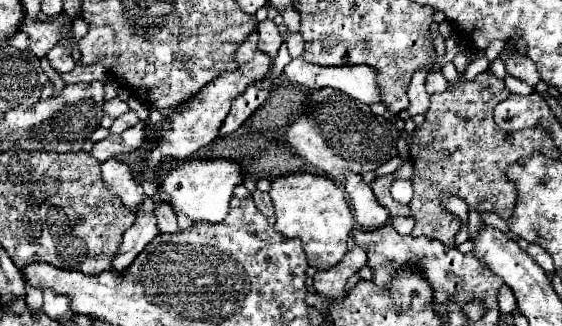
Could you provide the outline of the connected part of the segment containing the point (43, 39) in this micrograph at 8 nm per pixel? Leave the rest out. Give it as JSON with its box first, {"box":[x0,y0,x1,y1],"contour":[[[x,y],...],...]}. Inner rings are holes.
{"box":[21,16,73,58],"contour":[[[55,16],[53,22],[33,22],[25,18],[25,24],[21,24],[21,30],[29,34],[31,38],[31,52],[37,58],[43,58],[53,46],[57,44],[69,44],[73,46],[73,38],[61,38],[59,36],[59,26],[61,26],[61,16]]]}

